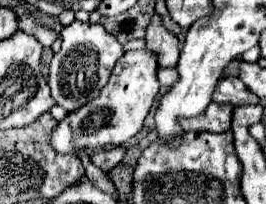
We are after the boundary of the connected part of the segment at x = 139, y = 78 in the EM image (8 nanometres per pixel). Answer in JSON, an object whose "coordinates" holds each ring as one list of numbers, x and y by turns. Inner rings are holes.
{"coordinates":[[150,49,126,51,116,63,116,69,112,69,112,77,108,85,100,91,100,95,92,99,88,105,80,107,78,111,72,111,64,121,58,123,58,127,52,133,52,147,58,153,76,153,80,147,84,149,100,149,106,145,116,147,132,139,142,129,142,123,160,91,156,73,158,73,156,53,152,53]]}

